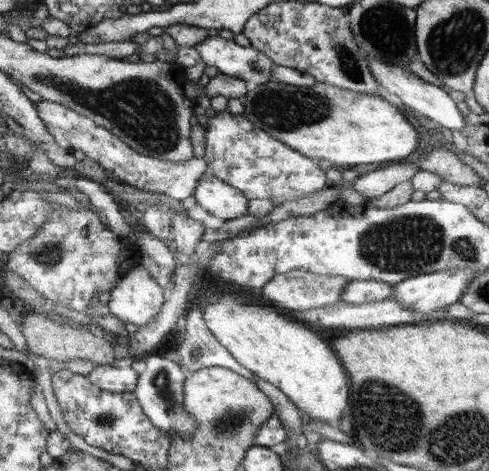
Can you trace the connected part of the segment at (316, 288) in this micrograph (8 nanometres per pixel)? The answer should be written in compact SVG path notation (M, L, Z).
M295 270L275 276L261 293L267 300L273 301L278 308L288 308L295 311L322 308L341 302L341 294L347 288L349 282L345 276L330 276L316 274L310 271Z

